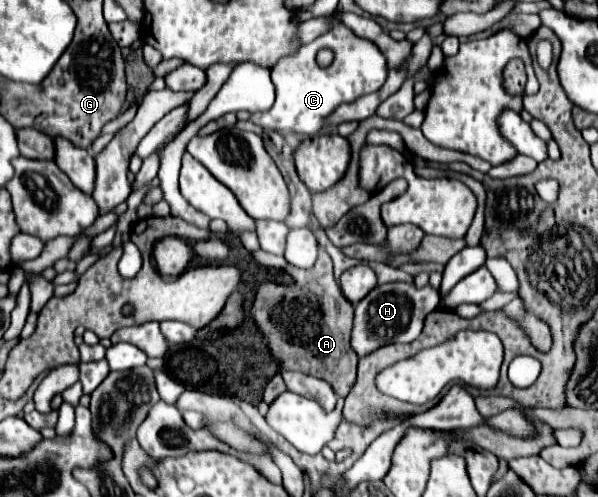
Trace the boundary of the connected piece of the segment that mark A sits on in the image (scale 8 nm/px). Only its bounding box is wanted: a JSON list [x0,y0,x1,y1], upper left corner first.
[252,248,358,398]

